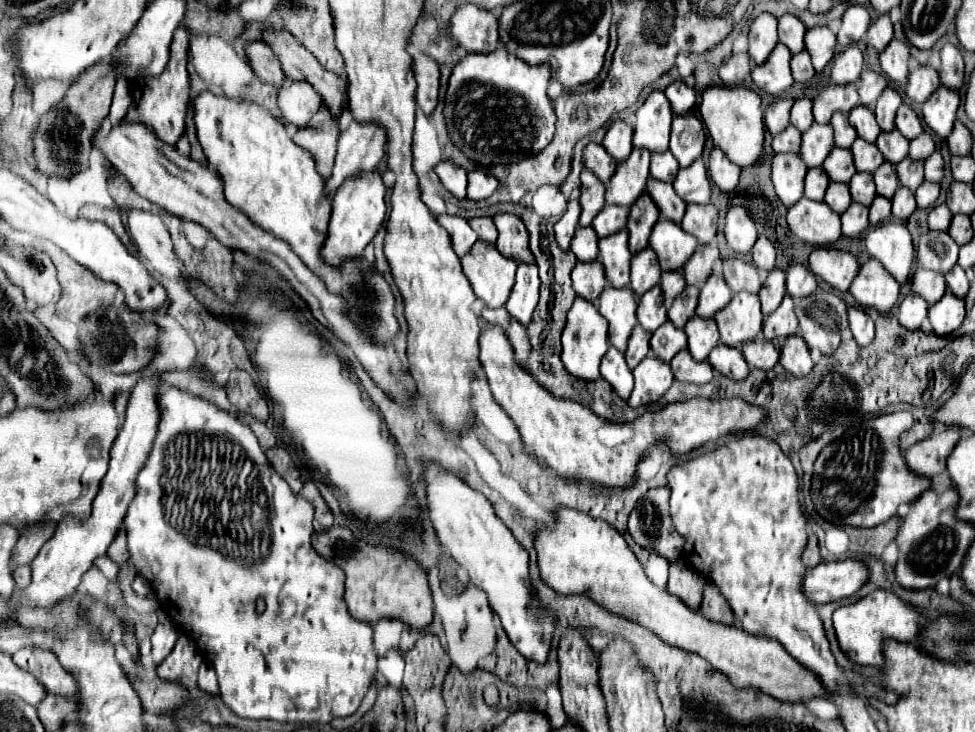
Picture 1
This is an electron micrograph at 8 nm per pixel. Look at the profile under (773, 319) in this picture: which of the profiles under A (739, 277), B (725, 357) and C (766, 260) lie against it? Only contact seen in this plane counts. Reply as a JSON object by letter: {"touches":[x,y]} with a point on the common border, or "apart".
{"A":"apart","B":"apart","C":"apart"}

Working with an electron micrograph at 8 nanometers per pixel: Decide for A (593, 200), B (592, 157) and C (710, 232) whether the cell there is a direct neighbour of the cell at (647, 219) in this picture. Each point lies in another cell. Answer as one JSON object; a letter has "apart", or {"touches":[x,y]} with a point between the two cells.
{"A":"apart","B":"apart","C":"apart"}

